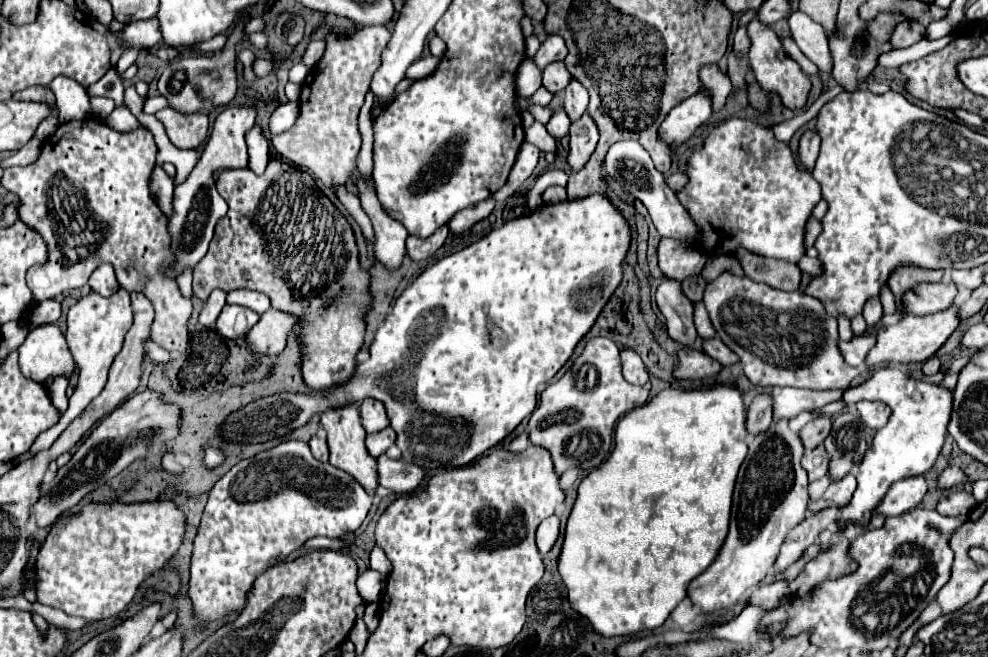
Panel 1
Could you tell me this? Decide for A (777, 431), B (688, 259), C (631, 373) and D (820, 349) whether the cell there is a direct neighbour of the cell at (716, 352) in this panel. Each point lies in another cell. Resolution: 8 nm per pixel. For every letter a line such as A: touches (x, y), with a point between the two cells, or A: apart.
A: apart
B: apart
C: apart
D: touches (728, 347)

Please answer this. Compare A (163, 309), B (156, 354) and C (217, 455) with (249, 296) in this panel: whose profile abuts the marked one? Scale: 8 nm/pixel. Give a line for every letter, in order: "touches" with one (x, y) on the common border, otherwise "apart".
A: apart
B: apart
C: apart

